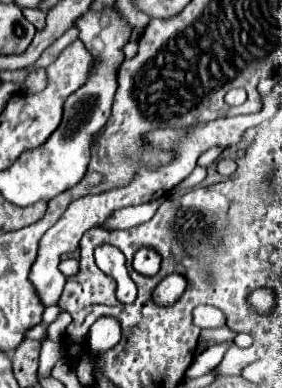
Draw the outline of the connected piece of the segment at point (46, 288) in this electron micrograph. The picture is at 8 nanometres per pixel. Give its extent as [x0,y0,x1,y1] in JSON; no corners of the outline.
[30,113,258,307]

